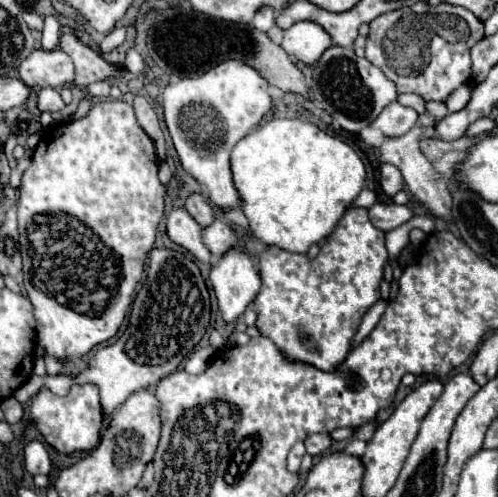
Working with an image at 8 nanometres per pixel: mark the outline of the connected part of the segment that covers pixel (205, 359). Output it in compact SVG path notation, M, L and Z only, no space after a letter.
M211 347L197 349L197 351L187 359L185 371L191 373L191 375L199 375L199 373L203 373L203 371L209 367L211 359L213 359L213 349L211 349Z

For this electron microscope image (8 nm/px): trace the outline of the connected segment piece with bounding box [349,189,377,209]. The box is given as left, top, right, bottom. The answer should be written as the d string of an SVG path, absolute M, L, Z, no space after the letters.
M363 189L363 191L357 195L357 199L355 199L349 207L365 207L365 209L369 209L375 201L377 201L375 193L373 193L373 191L369 191L369 189Z

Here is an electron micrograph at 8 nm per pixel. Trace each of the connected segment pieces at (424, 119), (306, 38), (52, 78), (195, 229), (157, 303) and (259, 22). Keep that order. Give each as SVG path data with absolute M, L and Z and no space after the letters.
M427 101L427 103L425 103L425 113L419 115L417 125L415 125L409 133L405 133L403 137L385 139L385 143L379 147L379 153L381 153L381 159L383 159L385 163L391 163L391 165L395 165L395 167L401 171L401 175L403 175L405 185L409 187L409 191L415 195L417 201L421 201L421 203L431 211L433 217L441 217L441 219L445 219L445 221L449 221L449 223L455 223L453 213L451 213L453 201L451 201L451 193L449 193L449 189L447 189L447 177L445 177L443 173L435 171L433 165L427 161L427 157L419 151L419 141L421 141L421 137L427 135L427 133L431 131L431 127L437 125L447 113L449 113L449 111L447 111L447 105L445 105L445 103Z
M301 21L289 27L283 33L283 43L281 43L281 47L289 55L297 57L307 65L317 63L321 53L325 53L329 45L331 45L331 37L325 33L325 29L321 29L319 25L313 25L311 21Z
M35 49L21 65L19 77L31 87L63 87L73 81L75 67L71 57L61 51Z
M173 209L167 217L167 235L173 243L185 247L189 253L193 253L201 263L211 261L211 253L205 247L201 239L201 225L185 211L185 209Z
M153 249L149 253L147 283L137 293L129 327L115 341L115 345L97 349L95 355L89 359L89 365L79 375L41 377L32 373L29 379L14 391L13 396L23 404L42 387L49 387L57 395L66 395L73 385L91 383L99 387L103 415L111 415L127 401L131 393L155 385L163 377L171 375L183 361L183 357L193 351L193 347L201 341L207 325L209 293L199 267L183 253L169 249Z
M261 7L253 19L253 27L261 31L269 31L275 25L275 13L269 7Z

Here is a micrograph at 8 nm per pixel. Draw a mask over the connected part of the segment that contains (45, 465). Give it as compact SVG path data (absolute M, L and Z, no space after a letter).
M31 441L27 443L25 447L25 465L27 465L27 471L31 475L37 475L37 473L43 473L43 475L49 475L51 473L51 457L49 457L49 451L45 449L45 445L41 441Z

